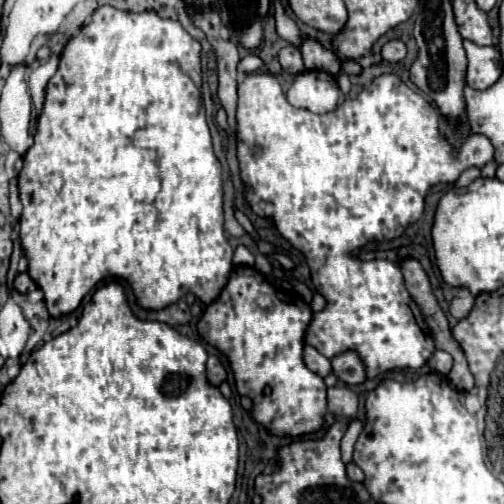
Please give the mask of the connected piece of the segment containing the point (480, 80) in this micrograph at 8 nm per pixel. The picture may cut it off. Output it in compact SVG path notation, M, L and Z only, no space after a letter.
M464 40L464 50L468 56L466 84L478 90L492 86L500 78L500 72L502 72L498 48L478 46L478 44L472 44L470 40Z

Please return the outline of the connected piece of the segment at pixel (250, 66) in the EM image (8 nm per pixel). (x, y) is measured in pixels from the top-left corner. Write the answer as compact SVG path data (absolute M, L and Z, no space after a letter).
M249 54L239 62L238 71L240 73L252 73L260 69L263 65L262 60L256 54Z

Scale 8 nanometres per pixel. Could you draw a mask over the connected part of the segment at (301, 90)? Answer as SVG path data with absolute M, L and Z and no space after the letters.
M306 70L296 76L288 90L288 102L316 114L326 114L338 106L340 88L336 78L324 70Z

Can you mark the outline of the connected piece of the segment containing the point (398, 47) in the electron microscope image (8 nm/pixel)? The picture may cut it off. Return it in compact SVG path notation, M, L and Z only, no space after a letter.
M390 40L382 46L382 58L386 62L400 62L406 56L406 46L402 40Z

